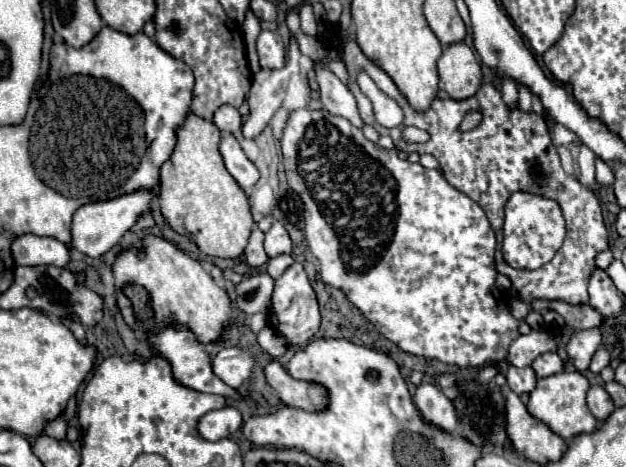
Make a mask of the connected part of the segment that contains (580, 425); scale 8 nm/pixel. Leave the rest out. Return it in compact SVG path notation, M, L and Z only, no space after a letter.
M562 370L556 376L540 378L526 404L528 412L534 418L548 424L550 430L562 436L566 442L572 442L578 434L588 434L598 428L598 420L592 416L592 412L588 412L588 404L586 404L588 388L590 382L578 370Z

